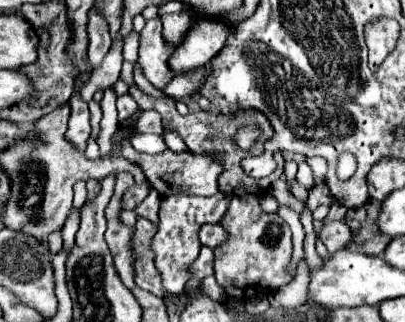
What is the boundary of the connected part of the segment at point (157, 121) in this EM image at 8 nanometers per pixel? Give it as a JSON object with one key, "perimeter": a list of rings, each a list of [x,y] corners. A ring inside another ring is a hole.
{"perimeter":[[[144,111],[142,117],[136,122],[137,132],[153,133],[156,135],[162,135],[162,117],[156,113],[156,111]]]}

